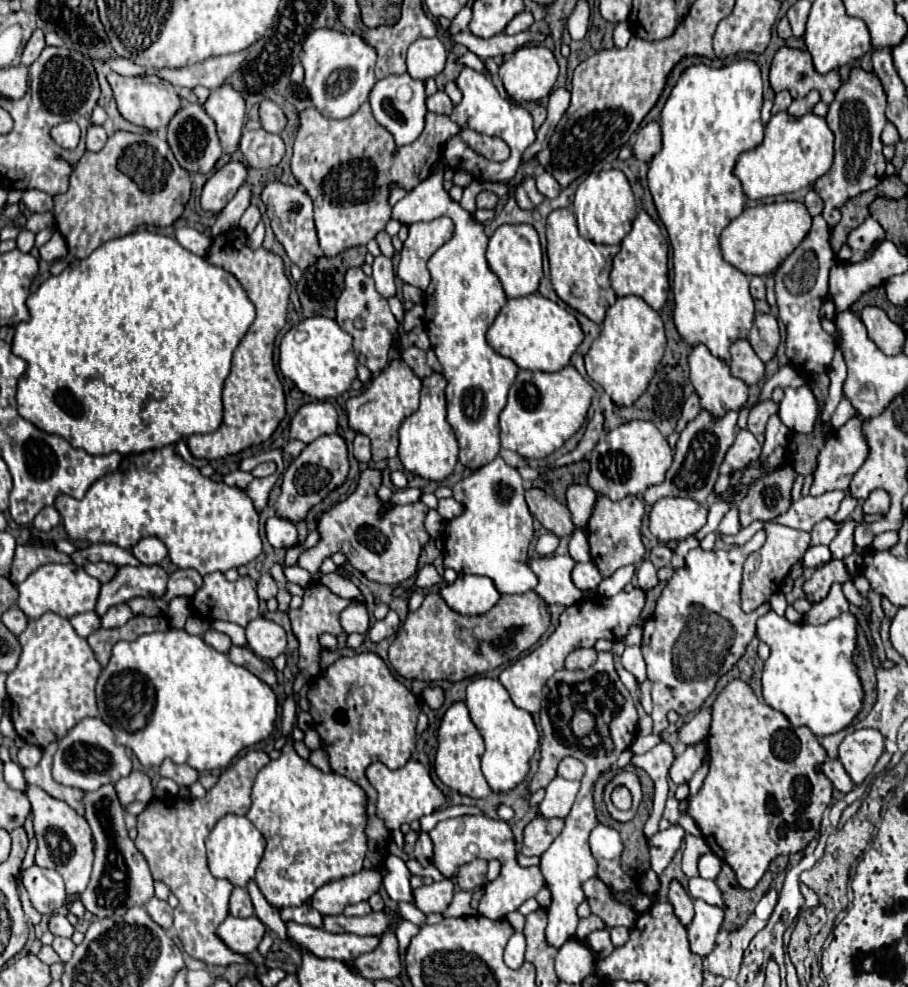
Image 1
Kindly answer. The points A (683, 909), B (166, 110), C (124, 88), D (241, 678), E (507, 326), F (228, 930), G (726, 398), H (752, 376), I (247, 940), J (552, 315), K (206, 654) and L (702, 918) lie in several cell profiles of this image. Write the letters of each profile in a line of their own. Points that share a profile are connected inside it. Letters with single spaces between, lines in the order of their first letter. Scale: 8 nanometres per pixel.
A
B C
D K
E J
F I
G
H
L

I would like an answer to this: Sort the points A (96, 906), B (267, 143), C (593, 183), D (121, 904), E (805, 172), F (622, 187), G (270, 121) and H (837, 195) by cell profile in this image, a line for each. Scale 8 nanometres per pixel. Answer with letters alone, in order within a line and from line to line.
A D
B
C F
E
G
H

